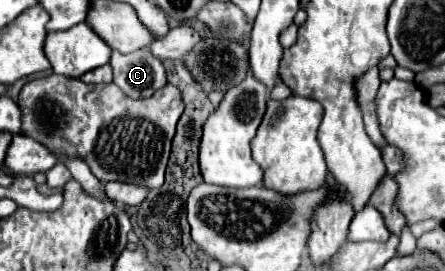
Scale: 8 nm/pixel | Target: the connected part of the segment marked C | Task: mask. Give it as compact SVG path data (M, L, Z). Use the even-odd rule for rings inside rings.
M138 50L132 54L112 52L110 66L114 70L114 84L134 100L150 98L156 90L166 86L166 72L160 60Z

